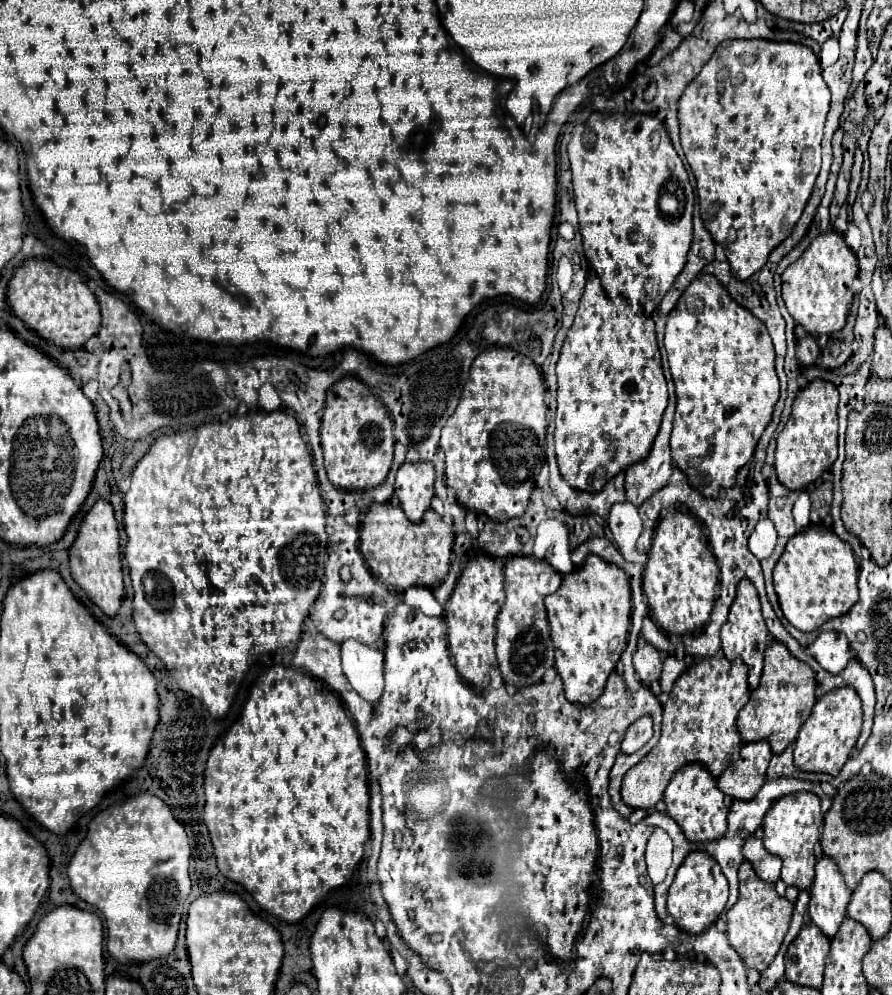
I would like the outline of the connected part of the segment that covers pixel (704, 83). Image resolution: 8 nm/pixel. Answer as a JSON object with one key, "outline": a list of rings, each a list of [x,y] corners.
{"outline":[[[724,40],[712,54],[712,58],[702,66],[700,74],[686,86],[680,102],[678,102],[678,120],[680,120],[680,142],[682,150],[686,154],[686,160],[696,176],[696,188],[698,188],[698,200],[700,200],[700,214],[704,220],[704,226],[712,234],[714,242],[724,244],[728,262],[732,266],[732,274],[736,272],[740,280],[750,278],[760,266],[764,266],[770,250],[778,246],[790,232],[792,226],[800,220],[800,214],[812,194],[818,170],[820,170],[820,140],[822,140],[822,128],[830,106],[830,90],[822,78],[822,66],[818,62],[818,56],[804,44],[794,42],[772,42],[772,40]]]}

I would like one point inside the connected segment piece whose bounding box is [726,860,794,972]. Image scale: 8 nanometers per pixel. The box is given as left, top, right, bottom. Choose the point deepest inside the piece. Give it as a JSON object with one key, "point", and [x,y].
{"point":[757,923]}

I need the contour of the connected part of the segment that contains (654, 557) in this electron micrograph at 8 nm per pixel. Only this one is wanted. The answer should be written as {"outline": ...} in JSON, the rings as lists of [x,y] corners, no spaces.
{"outline":[[[682,510],[662,516],[654,530],[652,548],[642,574],[642,588],[652,608],[652,620],[668,634],[686,634],[702,628],[704,622],[708,622],[716,600],[714,588],[718,578],[720,568],[716,566],[716,558],[698,518]]]}

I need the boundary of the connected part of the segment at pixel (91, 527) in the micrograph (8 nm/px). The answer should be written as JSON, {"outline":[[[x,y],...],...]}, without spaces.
{"outline":[[[96,500],[92,510],[84,516],[74,544],[70,546],[70,572],[88,598],[108,616],[114,616],[124,596],[122,564],[120,564],[120,536],[112,504]]]}

